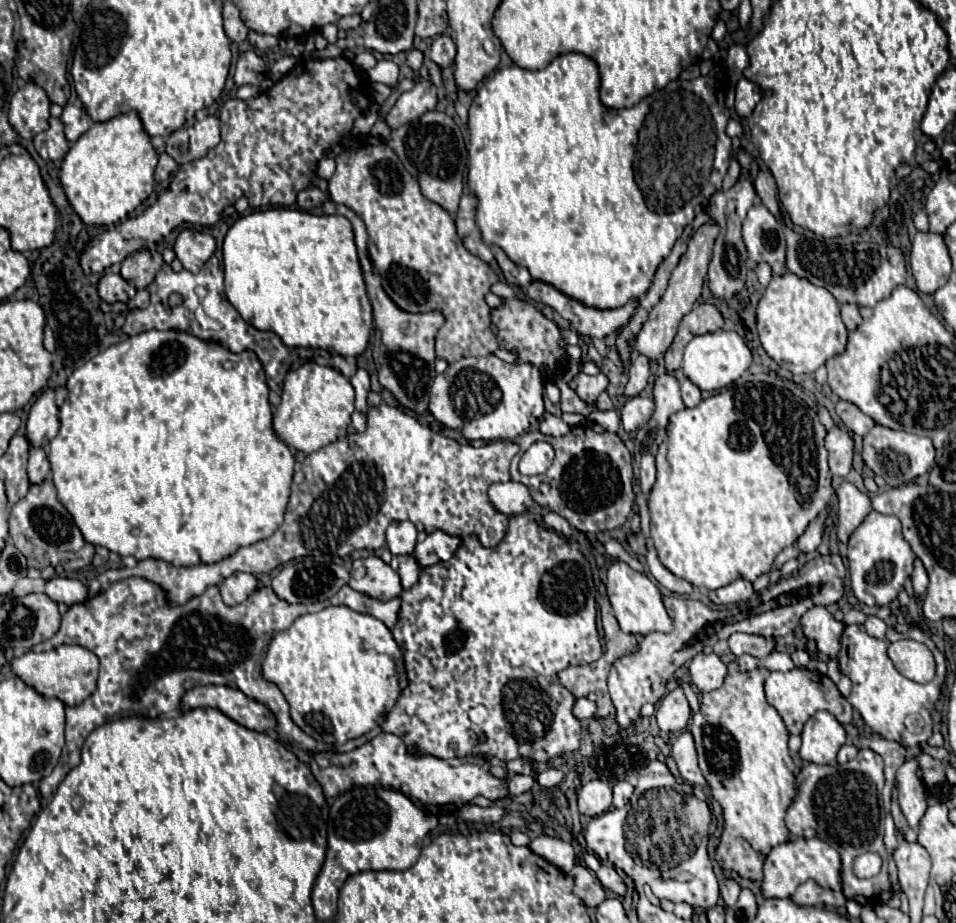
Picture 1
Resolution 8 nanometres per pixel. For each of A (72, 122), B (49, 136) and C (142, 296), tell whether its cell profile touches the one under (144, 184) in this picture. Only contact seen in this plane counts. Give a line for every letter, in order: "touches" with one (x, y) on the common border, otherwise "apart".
A: touches (83, 133)
B: touches (66, 152)
C: apart

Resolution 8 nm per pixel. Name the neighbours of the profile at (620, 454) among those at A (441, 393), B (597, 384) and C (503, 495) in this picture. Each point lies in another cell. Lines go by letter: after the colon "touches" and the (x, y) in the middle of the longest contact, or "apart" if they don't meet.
A: touches (522, 434)
B: apart
C: touches (527, 488)

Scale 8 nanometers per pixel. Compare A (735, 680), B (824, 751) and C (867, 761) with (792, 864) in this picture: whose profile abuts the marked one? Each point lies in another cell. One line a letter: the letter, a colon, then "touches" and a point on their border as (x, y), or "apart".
A: touches (768, 855)
B: apart
C: touches (832, 847)

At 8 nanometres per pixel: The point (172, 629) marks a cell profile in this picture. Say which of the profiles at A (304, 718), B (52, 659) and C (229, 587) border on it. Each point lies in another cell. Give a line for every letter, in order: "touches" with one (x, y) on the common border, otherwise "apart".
A: touches (282, 692)
B: touches (86, 649)
C: touches (237, 603)

